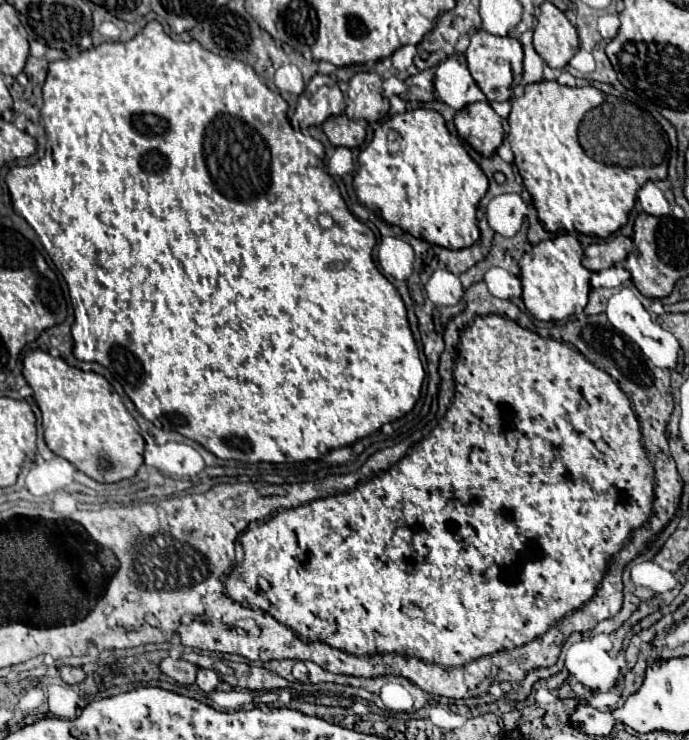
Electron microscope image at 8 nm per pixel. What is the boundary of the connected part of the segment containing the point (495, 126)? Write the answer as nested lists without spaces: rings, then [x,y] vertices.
[[[486,101],[460,109],[454,117],[454,123],[458,135],[484,157],[492,157],[504,139],[502,119]]]

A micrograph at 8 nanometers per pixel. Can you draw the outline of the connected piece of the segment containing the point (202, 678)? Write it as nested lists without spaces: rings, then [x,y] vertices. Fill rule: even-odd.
[[[198,669],[198,677],[196,677],[196,683],[202,691],[214,691],[216,685],[220,683],[220,675],[212,669]]]

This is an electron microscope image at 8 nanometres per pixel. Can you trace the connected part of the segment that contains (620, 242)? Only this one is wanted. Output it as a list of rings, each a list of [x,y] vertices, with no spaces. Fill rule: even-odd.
[[[618,235],[610,241],[594,243],[594,245],[587,247],[582,257],[582,265],[590,271],[602,271],[602,269],[616,265],[618,261],[624,261],[634,248],[632,239]]]

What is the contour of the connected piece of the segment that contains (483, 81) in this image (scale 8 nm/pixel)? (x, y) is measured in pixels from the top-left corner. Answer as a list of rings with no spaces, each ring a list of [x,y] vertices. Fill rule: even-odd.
[[[476,31],[470,37],[468,49],[466,49],[466,61],[468,69],[476,81],[476,85],[482,89],[486,99],[492,101],[506,101],[512,97],[512,85],[520,81],[523,71],[524,54],[522,45],[518,39],[512,37],[496,37],[486,31]]]

